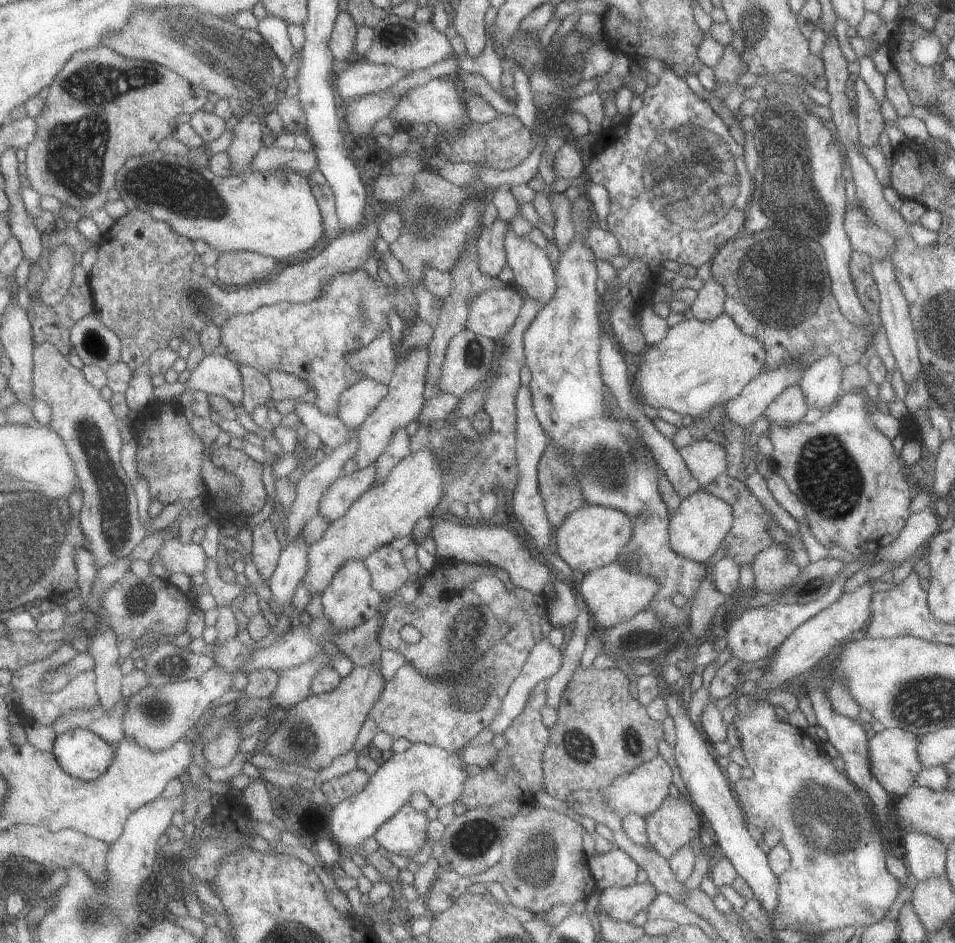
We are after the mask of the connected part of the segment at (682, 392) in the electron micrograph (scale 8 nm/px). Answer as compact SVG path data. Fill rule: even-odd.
M722 312L714 320L684 320L669 328L664 340L641 354L642 362L635 376L635 391L648 406L655 409L667 408L680 415L688 415L692 419L700 417L716 406L726 405L732 398L736 398L748 384L766 366L766 348L758 338L744 334L732 316Z

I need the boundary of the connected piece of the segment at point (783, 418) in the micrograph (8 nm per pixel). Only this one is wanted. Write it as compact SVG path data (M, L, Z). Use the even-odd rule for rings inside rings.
M795 383L788 386L764 412L764 418L771 424L788 427L801 422L808 414L808 404L804 399L802 388Z

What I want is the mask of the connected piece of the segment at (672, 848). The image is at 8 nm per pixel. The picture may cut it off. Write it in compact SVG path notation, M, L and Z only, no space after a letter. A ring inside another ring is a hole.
M670 794L664 800L664 803L660 804L655 812L652 812L652 815L643 818L645 820L647 843L663 858L670 859L676 854L678 848L690 845L692 840L698 837L702 828L705 827L704 821L694 812L690 803L685 796L673 797Z

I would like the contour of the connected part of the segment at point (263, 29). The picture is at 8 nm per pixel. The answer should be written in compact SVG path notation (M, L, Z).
M268 15L259 23L257 29L267 40L271 41L280 60L284 60L286 65L292 64L294 54L296 54L296 48L292 44L288 28L290 28L288 20L284 20L280 16Z

